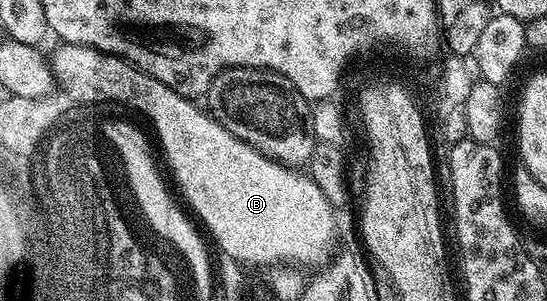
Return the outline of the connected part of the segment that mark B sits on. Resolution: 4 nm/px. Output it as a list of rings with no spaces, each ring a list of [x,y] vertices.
[[[89,45],[57,46],[52,57],[52,77],[70,92],[69,99],[83,106],[97,106],[100,101],[127,101],[138,113],[143,113],[154,124],[158,141],[166,152],[166,161],[173,180],[186,196],[185,204],[194,208],[193,216],[206,224],[205,232],[214,236],[214,241],[229,256],[229,260],[244,260],[250,267],[270,265],[273,261],[314,261],[330,245],[334,233],[335,210],[324,199],[320,187],[305,172],[287,167],[256,151],[247,141],[236,139],[205,108],[197,109],[189,97],[182,97],[172,87],[160,83],[143,69],[137,69],[129,61],[112,53],[101,53]]]

